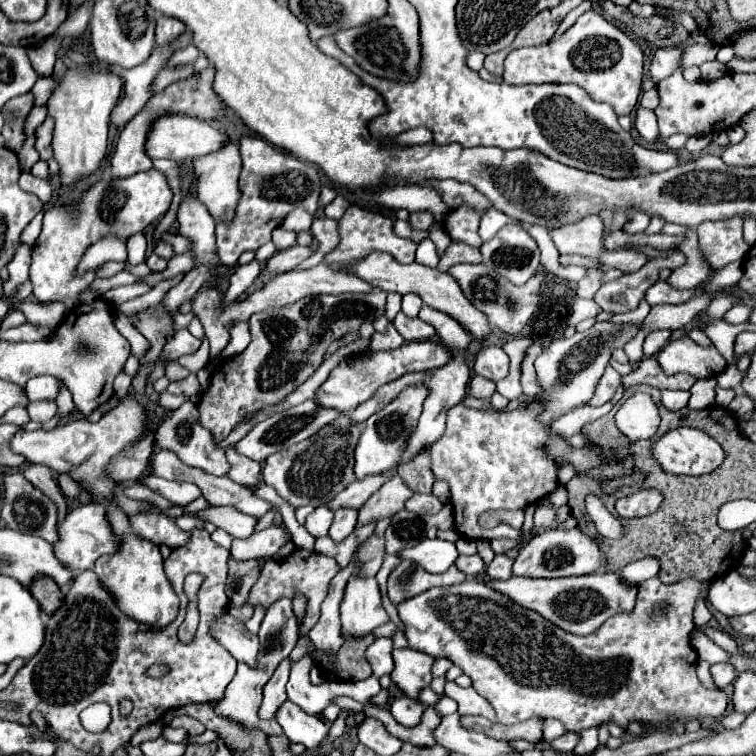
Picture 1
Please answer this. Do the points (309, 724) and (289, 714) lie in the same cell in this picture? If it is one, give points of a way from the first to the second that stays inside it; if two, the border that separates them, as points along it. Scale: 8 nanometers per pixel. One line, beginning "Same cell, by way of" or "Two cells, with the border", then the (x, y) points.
Same cell, by way of (295, 725)

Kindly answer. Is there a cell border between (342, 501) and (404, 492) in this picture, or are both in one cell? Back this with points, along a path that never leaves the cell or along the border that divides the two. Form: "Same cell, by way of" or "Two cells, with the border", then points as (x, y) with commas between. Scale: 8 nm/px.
Two cells, with the border (358, 510), (369, 500), (371, 495), (374, 495), (396, 474)

